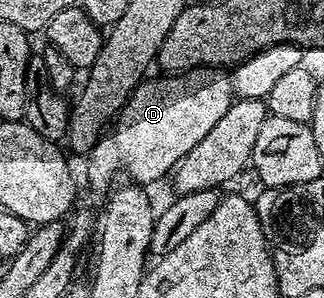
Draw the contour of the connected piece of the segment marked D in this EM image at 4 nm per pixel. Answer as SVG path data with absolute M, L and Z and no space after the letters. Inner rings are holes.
M197 67L188 71L161 75L161 78L151 81L142 80L131 92L130 98L124 103L110 129L106 130L88 151L85 157L88 185L101 197L110 190L111 181L121 171L130 178L128 179L130 182L139 185L148 185L147 183L153 183L163 176L166 178L183 156L189 153L227 113L234 95L231 78L222 68Z

